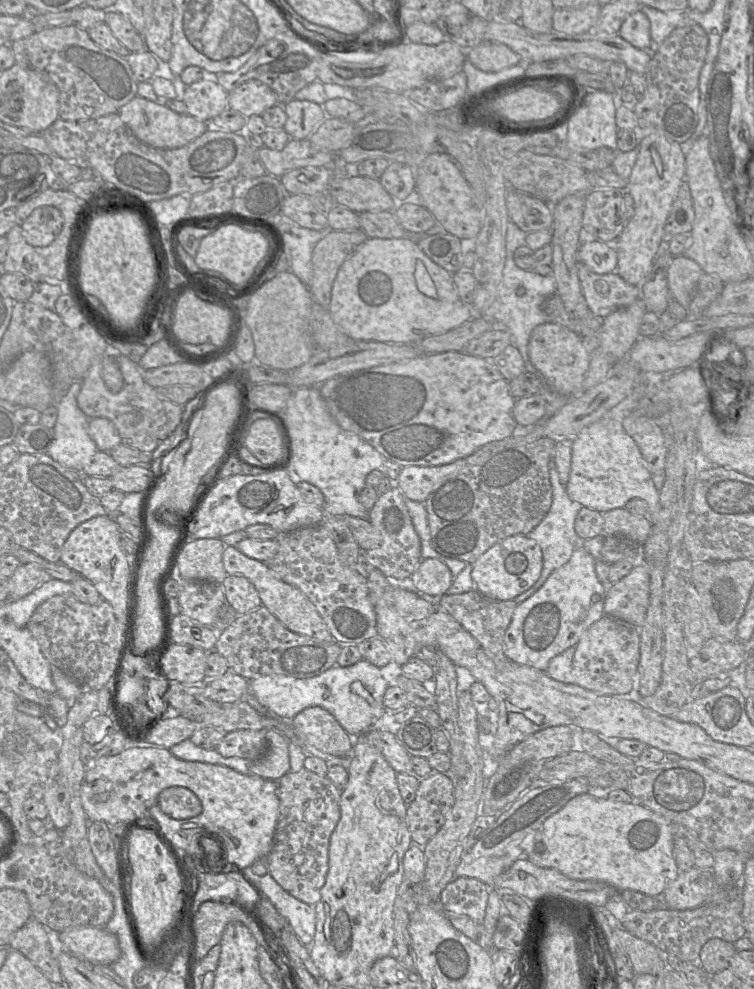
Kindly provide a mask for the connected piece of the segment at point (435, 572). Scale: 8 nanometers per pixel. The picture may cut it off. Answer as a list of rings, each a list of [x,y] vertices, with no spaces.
[[[435,558],[422,559],[410,578],[416,592],[432,597],[446,594],[454,580],[449,567]]]

